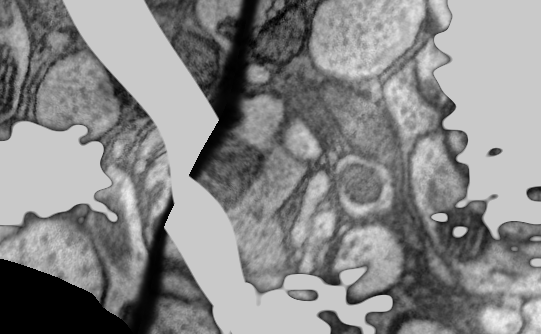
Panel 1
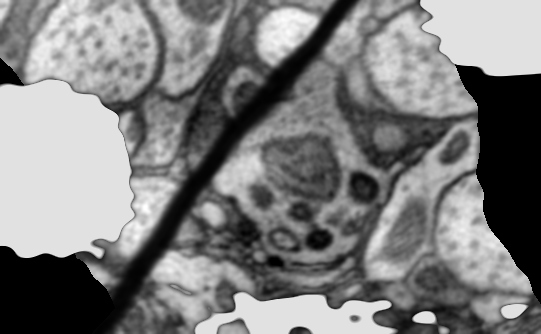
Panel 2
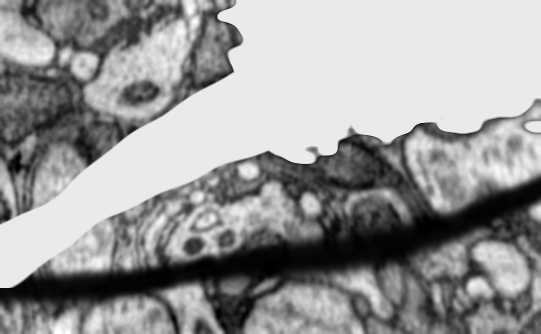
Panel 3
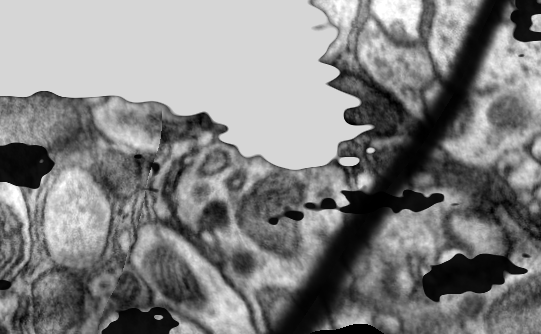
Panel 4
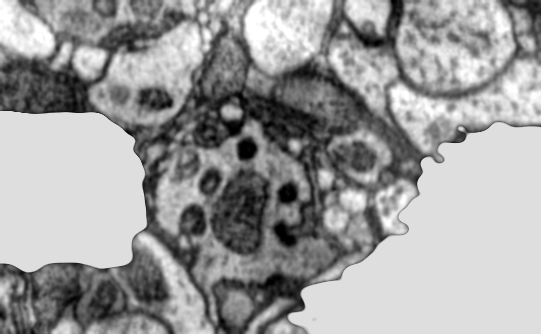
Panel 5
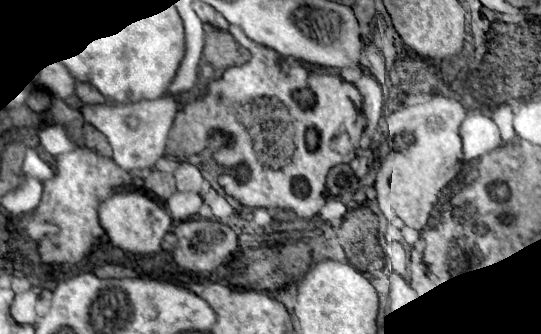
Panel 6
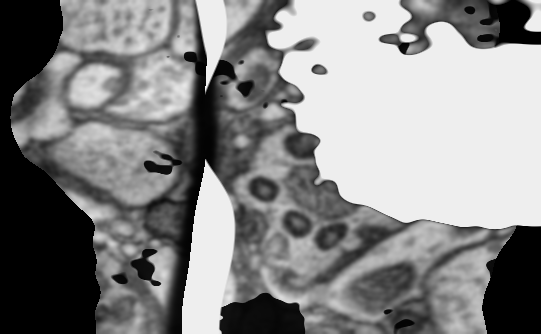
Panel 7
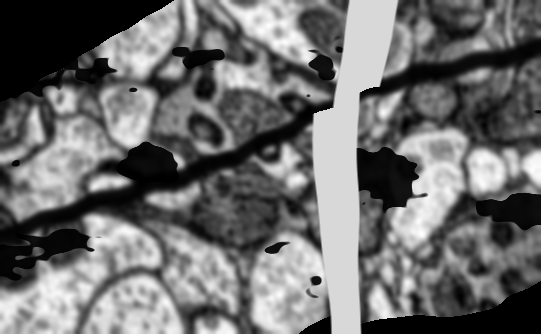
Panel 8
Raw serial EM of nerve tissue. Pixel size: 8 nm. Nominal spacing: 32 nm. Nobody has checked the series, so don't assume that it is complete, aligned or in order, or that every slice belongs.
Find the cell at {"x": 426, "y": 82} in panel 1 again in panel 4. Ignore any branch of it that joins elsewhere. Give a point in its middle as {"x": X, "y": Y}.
{"x": 397, "y": 3}

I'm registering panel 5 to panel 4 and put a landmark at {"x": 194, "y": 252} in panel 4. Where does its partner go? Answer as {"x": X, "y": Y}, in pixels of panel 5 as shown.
{"x": 168, "y": 255}

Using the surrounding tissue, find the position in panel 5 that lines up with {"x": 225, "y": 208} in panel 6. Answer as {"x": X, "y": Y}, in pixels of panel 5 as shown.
{"x": 321, "y": 174}

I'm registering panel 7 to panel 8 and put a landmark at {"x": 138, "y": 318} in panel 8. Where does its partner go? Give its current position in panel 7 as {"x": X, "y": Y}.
{"x": 137, "y": 10}

